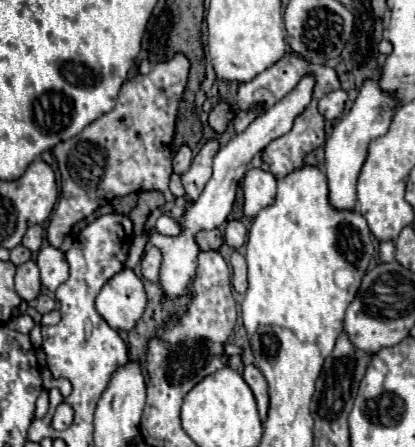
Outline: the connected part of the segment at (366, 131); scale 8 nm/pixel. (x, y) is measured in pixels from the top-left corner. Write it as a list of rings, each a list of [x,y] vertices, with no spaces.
[[[368,80],[364,88],[360,90],[352,110],[340,118],[340,122],[334,126],[330,138],[324,146],[324,174],[328,180],[328,200],[336,210],[356,210],[356,180],[360,174],[360,168],[368,156],[368,144],[388,132],[392,114],[396,110],[396,102],[390,94],[382,92],[378,82]]]

